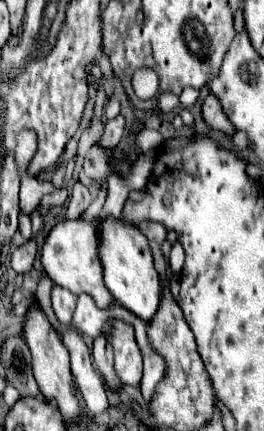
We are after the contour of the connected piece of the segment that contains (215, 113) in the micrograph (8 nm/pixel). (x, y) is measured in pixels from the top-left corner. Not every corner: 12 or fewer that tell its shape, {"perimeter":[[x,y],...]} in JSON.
{"perimeter":[[215,96],[203,100],[201,114],[211,130],[223,132],[227,138],[235,128],[223,116]]}

